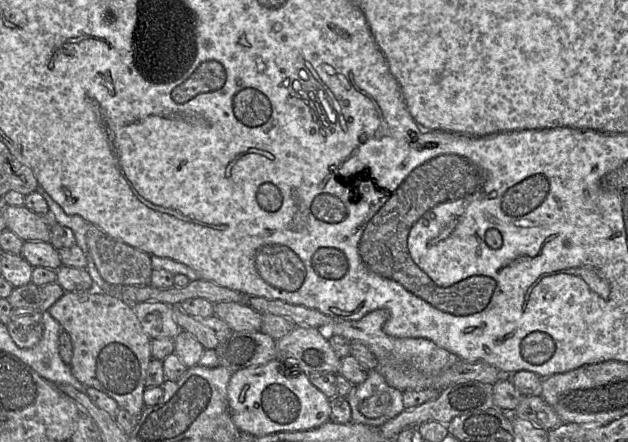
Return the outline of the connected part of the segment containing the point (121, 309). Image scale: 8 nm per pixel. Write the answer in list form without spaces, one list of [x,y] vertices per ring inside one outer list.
[[[94,289],[85,292],[65,292],[48,311],[70,335],[73,355],[69,366],[73,376],[85,387],[96,388],[113,398],[120,408],[139,416],[145,407],[143,393],[146,389],[147,369],[152,360],[152,339],[144,332],[133,304],[124,302],[113,292]]]

